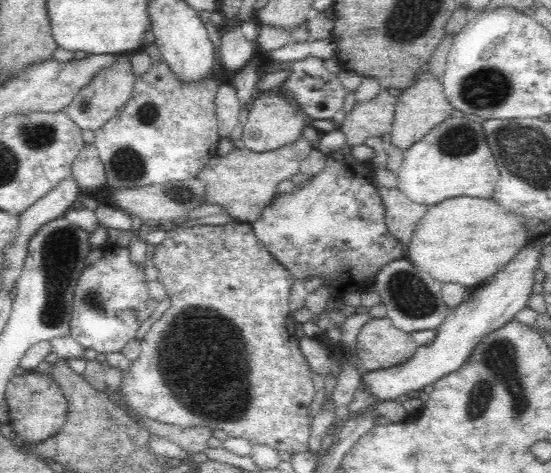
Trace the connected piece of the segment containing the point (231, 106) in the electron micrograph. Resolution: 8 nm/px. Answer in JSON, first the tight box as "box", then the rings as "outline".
{"box":[215,84,239,138],"outline":[[[221,84],[215,93],[215,111],[219,122],[219,137],[229,138],[229,134],[237,125],[239,117],[239,100],[233,84]]]}

